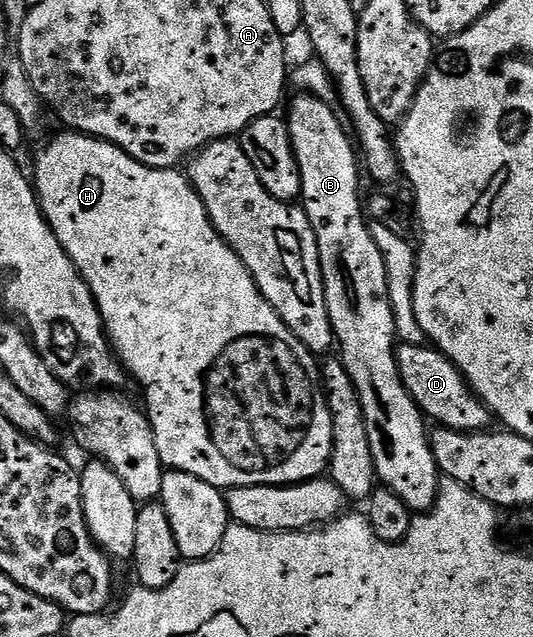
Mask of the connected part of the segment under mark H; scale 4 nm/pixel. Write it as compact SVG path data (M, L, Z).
M66 130L63 133L63 136L56 137L51 144L46 144L39 150L38 161L34 164L34 172L32 171L32 184L38 193L38 203L42 205L42 213L46 215L46 221L50 223L50 229L56 234L60 246L64 246L68 258L76 266L76 270L82 275L84 282L92 290L92 298L96 298L96 306L102 315L102 327L106 329L106 336L110 339L110 346L114 349L115 356L121 360L122 366L127 373L133 379L135 376L142 383L142 390L146 394L144 411L150 418L152 434L156 438L156 450L160 450L160 458L163 465L175 472L192 474L219 490L239 488L240 486L260 486L261 484L302 484L306 480L319 479L330 467L330 455L334 445L332 442L332 414L326 401L326 391L322 389L322 374L319 361L313 352L309 352L306 349L304 342L300 342L300 338L296 338L296 334L292 334L292 330L288 330L288 326L282 321L280 314L276 314L274 307L263 298L261 290L256 286L252 274L246 269L242 259L228 247L221 234L214 229L214 223L210 220L208 210L201 198L196 194L194 187L190 185L189 179L183 173L181 176L181 171L172 168L149 168L144 166L131 158L123 148L118 148L106 140L98 140L95 136L86 136L82 132L73 130Z

